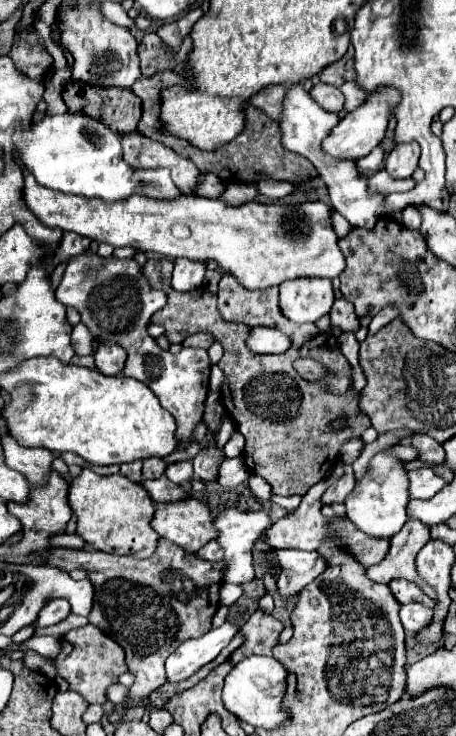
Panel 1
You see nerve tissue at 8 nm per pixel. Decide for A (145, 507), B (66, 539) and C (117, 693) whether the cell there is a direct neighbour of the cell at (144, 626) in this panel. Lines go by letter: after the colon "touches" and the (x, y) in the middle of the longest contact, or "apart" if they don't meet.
A: touches (111, 553)
B: touches (69, 548)
C: touches (124, 698)

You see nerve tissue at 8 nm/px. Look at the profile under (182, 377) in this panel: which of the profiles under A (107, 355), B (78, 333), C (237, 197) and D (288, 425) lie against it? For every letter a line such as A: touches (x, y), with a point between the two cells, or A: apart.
A: touches (120, 346)
B: touches (90, 331)
C: apart
D: touches (162, 307)

